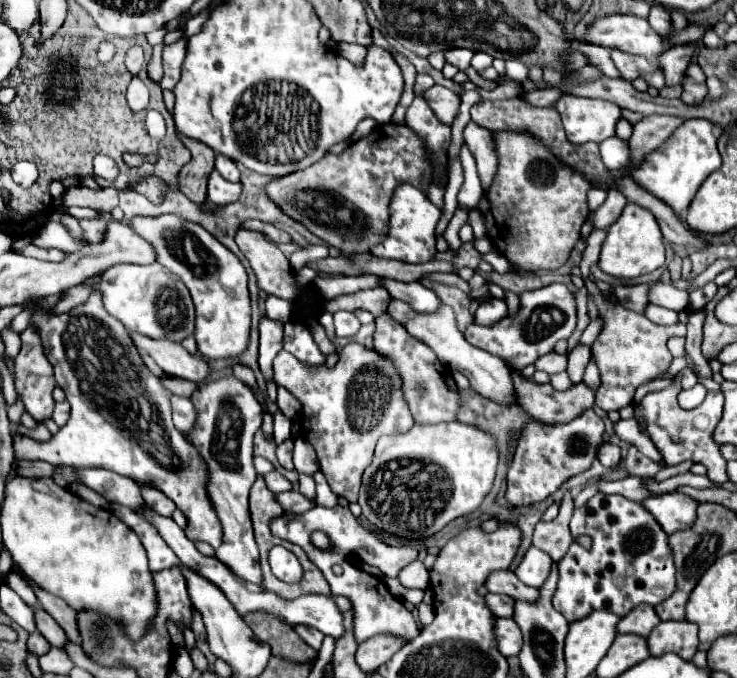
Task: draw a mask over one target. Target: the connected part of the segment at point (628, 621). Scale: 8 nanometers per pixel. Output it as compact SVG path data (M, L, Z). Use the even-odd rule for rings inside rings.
M639 605L633 611L629 611L625 617L621 617L621 621L617 623L617 631L647 637L657 623L659 623L659 617L655 615L653 607L651 605Z

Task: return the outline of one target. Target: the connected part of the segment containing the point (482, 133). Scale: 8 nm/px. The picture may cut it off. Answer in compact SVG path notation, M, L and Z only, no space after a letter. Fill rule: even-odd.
M471 121L463 131L463 141L477 161L477 171L479 171L483 189L491 187L491 179L495 177L495 167L497 167L495 145L491 143L491 131L487 131Z

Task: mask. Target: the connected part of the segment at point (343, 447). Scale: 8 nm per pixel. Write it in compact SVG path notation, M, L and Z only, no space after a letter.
M359 343L345 345L333 369L327 369L325 365L319 369L309 369L303 363L299 363L291 353L279 351L279 357L275 357L275 363L273 363L273 379L277 385L289 389L301 401L303 405L301 435L313 445L321 471L325 473L333 493L339 497L345 497L349 503L355 503L359 497L361 475L371 465L371 455L375 451L375 443L379 441L379 437L397 435L397 433L409 431L415 425L407 409L407 403L403 401L401 377L391 365L391 361Z

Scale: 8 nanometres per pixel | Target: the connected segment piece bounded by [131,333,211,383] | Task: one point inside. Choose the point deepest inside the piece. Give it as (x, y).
(170, 356)

